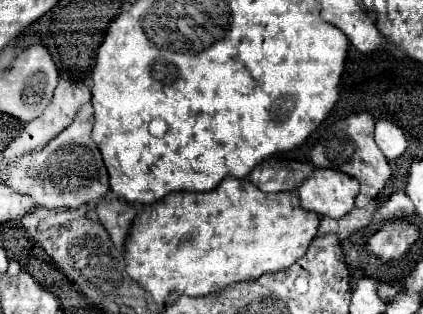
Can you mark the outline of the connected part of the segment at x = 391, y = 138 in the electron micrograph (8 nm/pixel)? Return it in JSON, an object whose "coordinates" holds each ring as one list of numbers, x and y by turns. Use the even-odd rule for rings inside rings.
{"coordinates":[[378,120,375,123,375,142,389,160,399,158,407,148,407,138,403,130,390,120]]}

